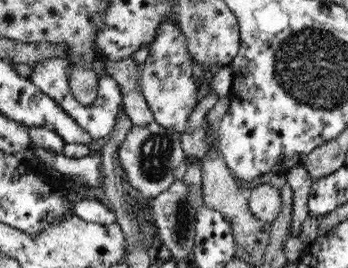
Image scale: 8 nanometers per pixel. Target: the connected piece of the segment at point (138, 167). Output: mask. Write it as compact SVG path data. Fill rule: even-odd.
M152 119L147 125L133 125L118 146L118 162L132 188L146 198L156 199L174 184L174 170L185 159L180 132L162 127Z

